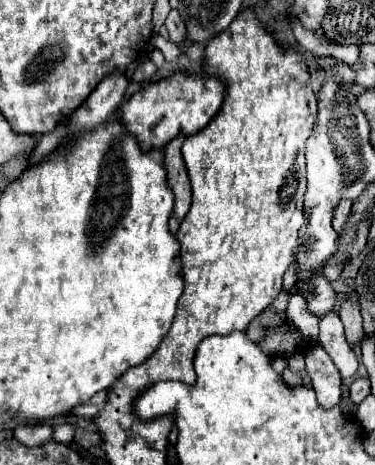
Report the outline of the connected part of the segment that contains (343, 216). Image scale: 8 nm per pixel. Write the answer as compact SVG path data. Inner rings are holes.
M344 199L342 205L336 207L336 211L334 211L334 229L336 229L336 231L344 231L346 219L348 219L348 215L350 215L350 205L352 205L352 201L350 201L350 199Z

